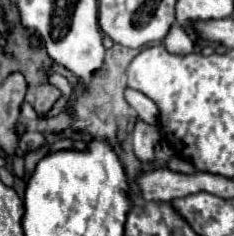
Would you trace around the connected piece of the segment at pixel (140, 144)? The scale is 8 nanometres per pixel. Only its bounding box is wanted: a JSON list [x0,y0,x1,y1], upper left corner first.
[133,121,161,163]

